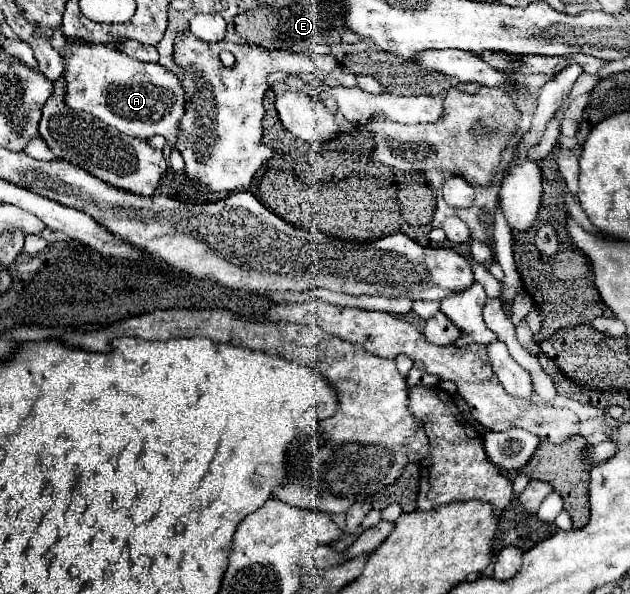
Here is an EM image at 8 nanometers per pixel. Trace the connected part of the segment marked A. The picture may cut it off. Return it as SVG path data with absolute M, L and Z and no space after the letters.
M66 45L70 51L68 57L64 57L66 71L66 105L76 111L86 111L104 121L110 127L116 127L118 131L136 137L142 133L142 139L148 139L148 135L162 135L166 139L166 145L170 151L178 151L178 127L182 121L182 111L186 107L186 97L182 91L180 79L162 67L160 63L142 63L136 59L126 57L118 49L110 49L106 45Z

